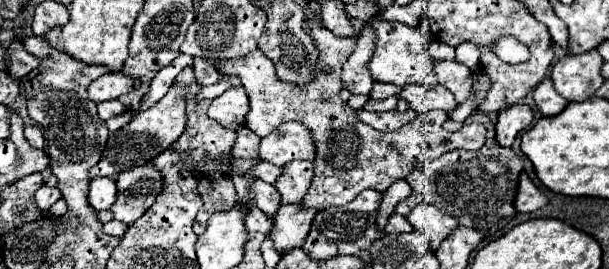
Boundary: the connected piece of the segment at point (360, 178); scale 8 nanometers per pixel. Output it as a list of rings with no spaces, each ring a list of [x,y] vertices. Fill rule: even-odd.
[[[308,22],[306,28],[310,30],[320,50],[320,60],[318,60],[320,68],[314,72],[314,80],[306,88],[280,82],[276,78],[272,60],[268,60],[260,50],[240,60],[220,62],[222,72],[230,72],[242,80],[242,86],[246,88],[250,98],[250,112],[246,114],[246,126],[254,130],[260,138],[268,136],[276,126],[290,120],[300,120],[312,132],[312,140],[316,144],[314,180],[300,202],[302,208],[326,210],[330,206],[342,206],[354,200],[366,188],[384,192],[392,182],[406,178],[406,174],[412,170],[412,162],[428,162],[444,152],[452,152],[460,148],[480,150],[484,146],[486,140],[484,124],[472,122],[472,124],[464,124],[464,128],[460,128],[458,132],[446,132],[442,124],[448,116],[442,110],[418,114],[414,122],[408,122],[400,130],[388,134],[378,132],[368,124],[360,122],[354,116],[354,110],[340,100],[340,90],[342,90],[340,68],[346,62],[346,58],[354,52],[356,38],[352,40],[338,38],[336,34],[314,22]],[[324,68],[332,68],[332,70],[326,72]],[[336,178],[342,182],[332,182]]]

